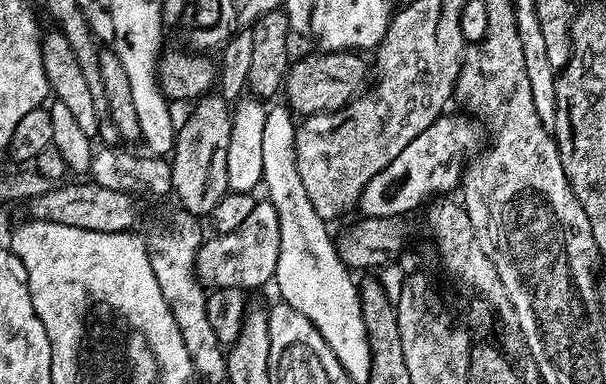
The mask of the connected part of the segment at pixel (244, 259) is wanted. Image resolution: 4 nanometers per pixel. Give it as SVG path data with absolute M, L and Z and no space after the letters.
M267 199L256 202L247 219L233 231L217 233L210 241L202 240L197 246L195 272L202 286L210 290L235 287L252 291L274 280L279 263L279 219L275 207Z

